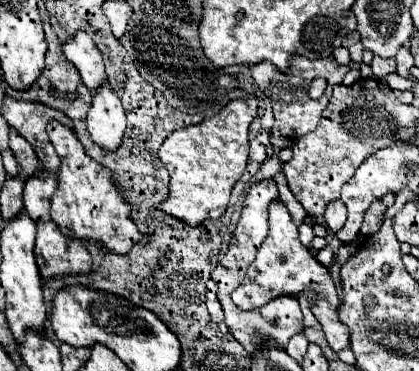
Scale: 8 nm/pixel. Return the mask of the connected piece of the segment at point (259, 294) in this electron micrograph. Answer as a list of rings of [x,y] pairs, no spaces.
[[[280,198],[270,202],[268,214],[270,214],[270,218],[268,218],[268,224],[270,224],[268,236],[262,242],[262,246],[258,248],[258,256],[252,262],[252,266],[248,268],[248,274],[246,274],[244,282],[234,290],[234,294],[232,294],[234,304],[242,310],[254,310],[254,308],[260,308],[260,306],[268,304],[272,298],[276,298],[280,294],[298,296],[306,288],[314,288],[316,290],[316,302],[312,304],[312,312],[314,312],[316,320],[322,324],[322,330],[326,334],[326,340],[328,340],[330,348],[334,352],[350,348],[350,332],[348,332],[346,324],[340,322],[340,316],[338,316],[340,298],[336,294],[336,288],[334,288],[334,282],[330,278],[328,268],[322,266],[314,258],[314,254],[300,244],[298,226],[294,224],[286,204]]]

